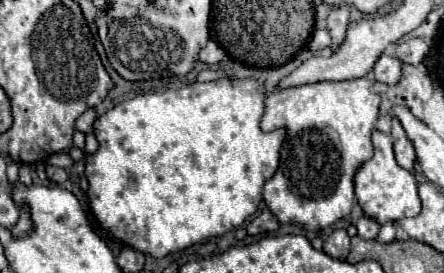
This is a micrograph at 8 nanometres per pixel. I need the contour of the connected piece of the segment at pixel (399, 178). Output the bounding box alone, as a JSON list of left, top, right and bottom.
[355,130,421,224]

